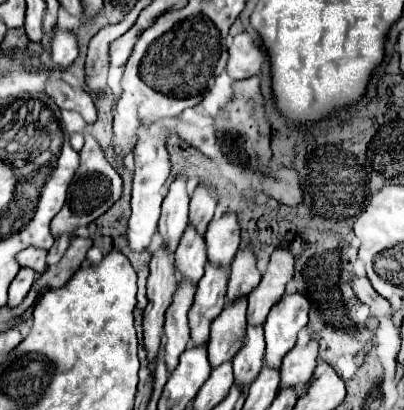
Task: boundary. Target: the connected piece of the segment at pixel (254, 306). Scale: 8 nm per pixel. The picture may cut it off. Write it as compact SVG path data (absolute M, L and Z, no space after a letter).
M276 249L270 257L270 263L268 263L268 269L258 285L258 289L254 289L252 297L248 297L248 325L264 325L266 323L266 317L270 313L270 309L282 299L284 295L284 289L286 289L286 283L294 277L294 257L290 251L286 249Z

